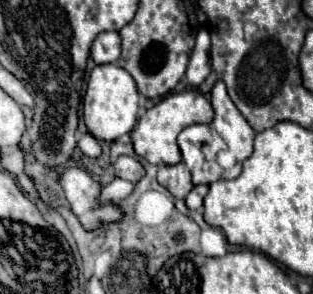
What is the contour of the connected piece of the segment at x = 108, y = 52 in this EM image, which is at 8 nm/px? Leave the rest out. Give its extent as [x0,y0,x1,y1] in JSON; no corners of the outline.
[91,32,121,64]

